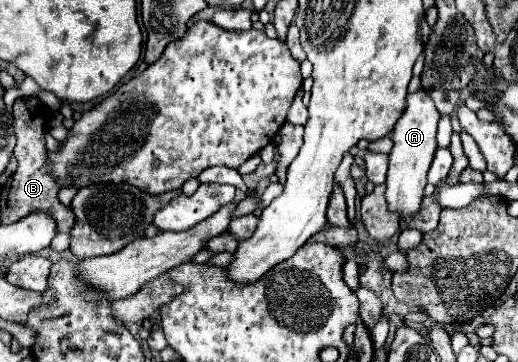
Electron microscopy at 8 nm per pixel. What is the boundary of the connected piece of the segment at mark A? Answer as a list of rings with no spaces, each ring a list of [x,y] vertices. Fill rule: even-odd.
[[[420,89],[418,93],[408,95],[406,109],[400,115],[398,123],[392,131],[394,147],[390,151],[390,165],[388,165],[388,179],[386,179],[386,201],[388,209],[398,213],[400,219],[416,217],[422,209],[424,187],[426,187],[426,173],[434,159],[436,151],[436,125],[438,125],[438,111],[434,101],[428,97],[428,91]]]

